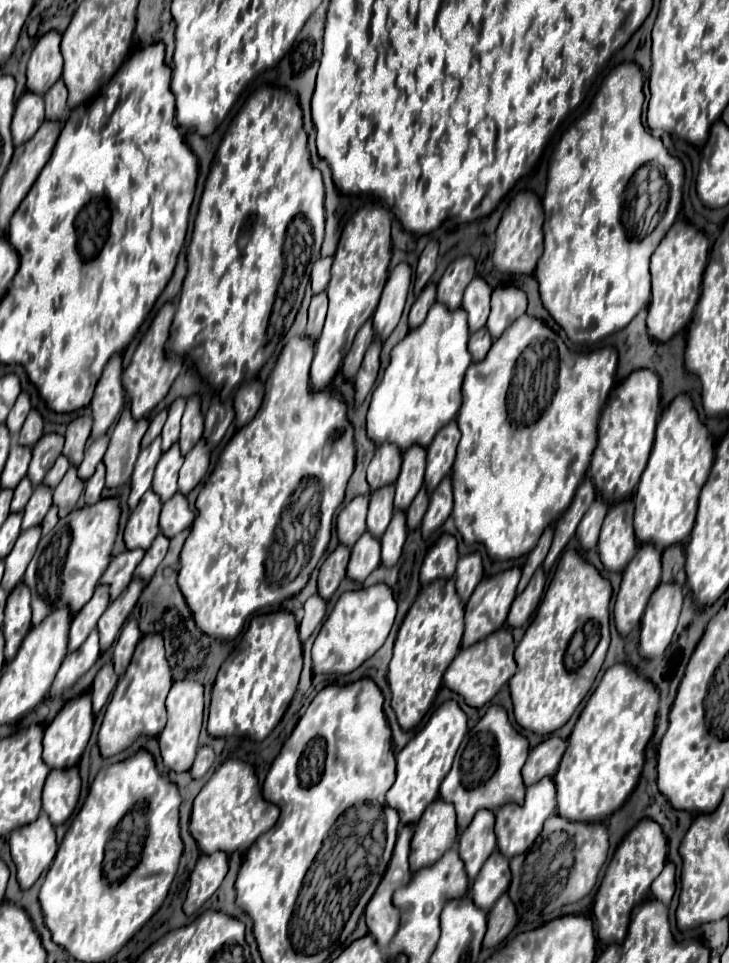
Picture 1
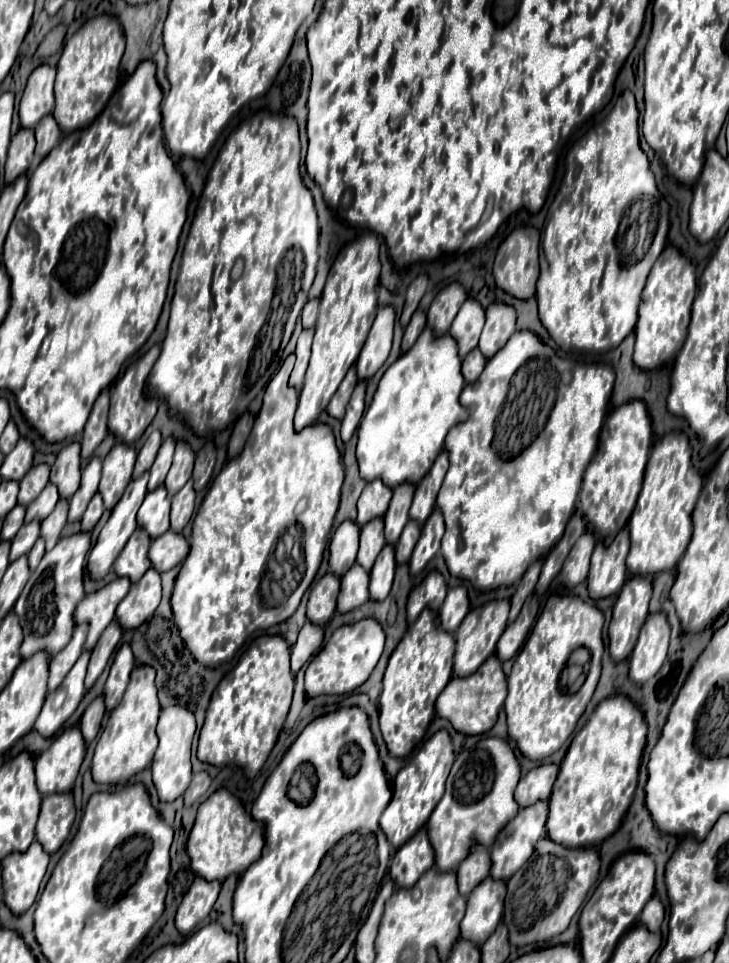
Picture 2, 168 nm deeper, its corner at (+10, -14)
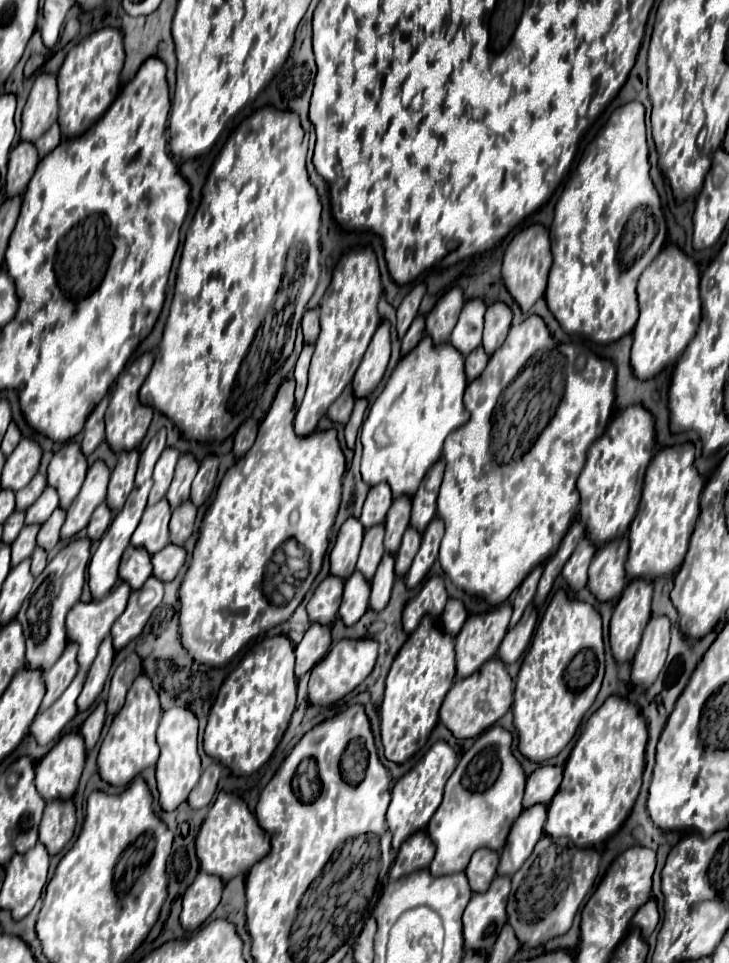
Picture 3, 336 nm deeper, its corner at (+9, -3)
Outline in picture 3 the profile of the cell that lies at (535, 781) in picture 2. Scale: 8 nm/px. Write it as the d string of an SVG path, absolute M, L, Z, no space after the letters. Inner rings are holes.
M542 765L536 771L532 771L526 779L526 791L524 791L524 807L544 803L548 805L558 791L558 785L562 781L562 767L558 765Z

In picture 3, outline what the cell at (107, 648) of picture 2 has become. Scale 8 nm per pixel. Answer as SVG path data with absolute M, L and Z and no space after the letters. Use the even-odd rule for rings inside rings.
M108 635L102 641L100 649L98 649L98 655L96 655L96 659L94 659L94 663L92 663L92 667L88 671L88 679L84 683L84 689L82 689L82 693L78 697L78 709L80 711L88 709L92 705L92 701L100 695L100 691L104 687L104 681L106 681L106 677L110 673L112 659L114 659L114 645L112 645L112 637Z

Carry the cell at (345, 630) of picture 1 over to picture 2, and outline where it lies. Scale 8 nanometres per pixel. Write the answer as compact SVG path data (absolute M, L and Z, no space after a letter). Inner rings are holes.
M365 618L353 626L343 626L333 632L323 650L309 662L305 670L305 692L309 698L319 694L347 694L359 688L377 666L385 644L385 634L373 618Z

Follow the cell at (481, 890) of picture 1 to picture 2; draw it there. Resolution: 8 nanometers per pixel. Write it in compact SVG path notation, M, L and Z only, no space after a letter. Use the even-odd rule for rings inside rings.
M487 878L483 880L467 900L467 914L461 922L461 938L477 946L495 932L503 916L505 900L505 882Z

